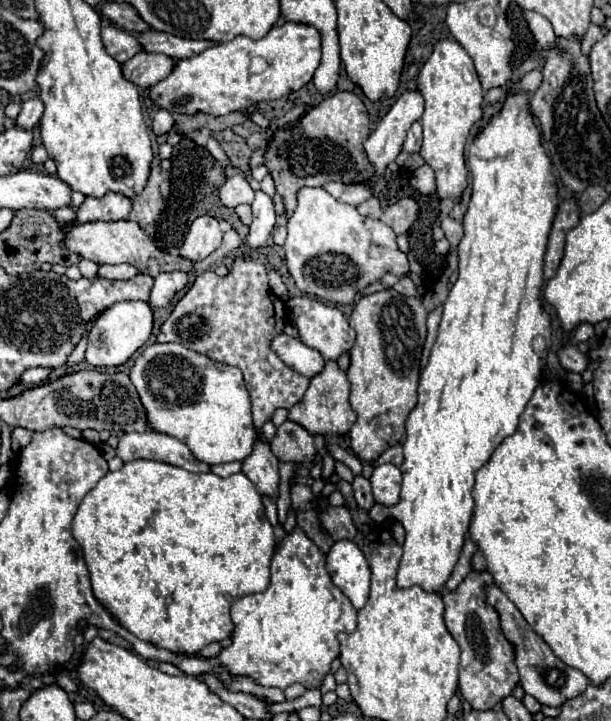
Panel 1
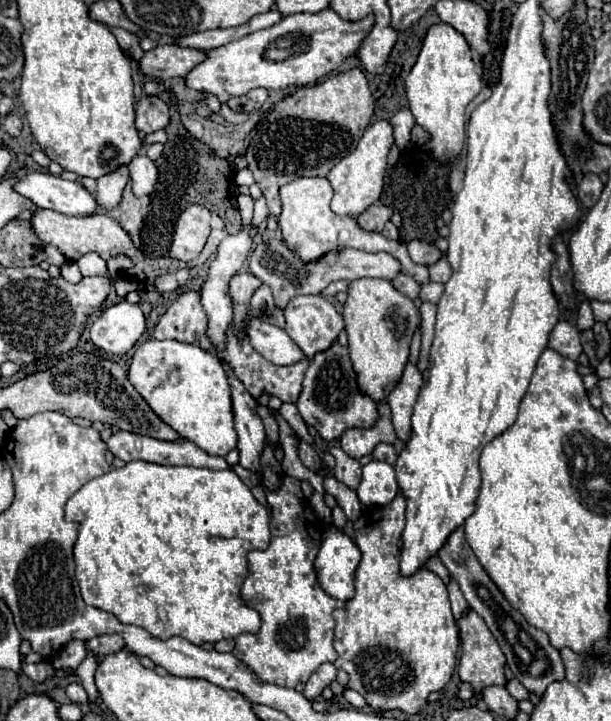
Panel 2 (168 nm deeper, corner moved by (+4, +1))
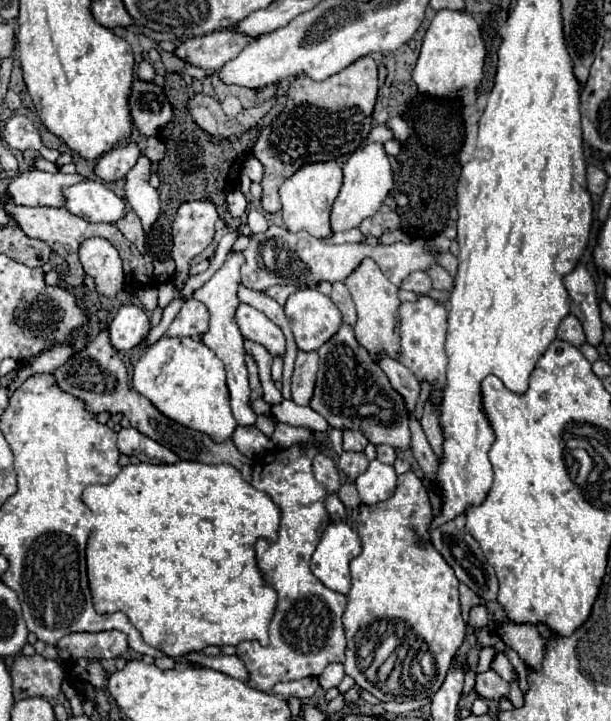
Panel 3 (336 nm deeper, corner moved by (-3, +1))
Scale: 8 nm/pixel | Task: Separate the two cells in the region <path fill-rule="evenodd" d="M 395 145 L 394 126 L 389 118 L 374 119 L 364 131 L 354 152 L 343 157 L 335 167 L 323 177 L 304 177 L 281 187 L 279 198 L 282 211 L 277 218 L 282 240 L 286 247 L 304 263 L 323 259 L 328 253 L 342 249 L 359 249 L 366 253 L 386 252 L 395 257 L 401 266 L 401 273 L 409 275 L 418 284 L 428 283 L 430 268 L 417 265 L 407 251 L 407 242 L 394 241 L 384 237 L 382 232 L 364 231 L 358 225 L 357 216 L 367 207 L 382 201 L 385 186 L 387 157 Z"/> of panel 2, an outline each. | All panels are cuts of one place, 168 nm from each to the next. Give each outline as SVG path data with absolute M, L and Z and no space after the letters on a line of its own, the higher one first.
M389 118L374 119L364 131L354 152L339 160L327 174L333 189L331 208L334 213L357 217L367 207L382 201L386 171L389 168L387 157L392 145L395 145L394 126L391 126Z
M304 177L287 183L281 187L279 198L282 202L282 211L277 218L282 240L286 247L304 263L312 263L323 259L328 253L339 252L342 249L359 249L366 253L386 252L395 257L401 266L401 273L409 275L418 284L428 283L430 268L417 265L412 261L407 251L407 242L394 241L384 237L382 232L364 231L358 225L357 217L351 215L337 215L331 208L333 189L330 180L323 177Z

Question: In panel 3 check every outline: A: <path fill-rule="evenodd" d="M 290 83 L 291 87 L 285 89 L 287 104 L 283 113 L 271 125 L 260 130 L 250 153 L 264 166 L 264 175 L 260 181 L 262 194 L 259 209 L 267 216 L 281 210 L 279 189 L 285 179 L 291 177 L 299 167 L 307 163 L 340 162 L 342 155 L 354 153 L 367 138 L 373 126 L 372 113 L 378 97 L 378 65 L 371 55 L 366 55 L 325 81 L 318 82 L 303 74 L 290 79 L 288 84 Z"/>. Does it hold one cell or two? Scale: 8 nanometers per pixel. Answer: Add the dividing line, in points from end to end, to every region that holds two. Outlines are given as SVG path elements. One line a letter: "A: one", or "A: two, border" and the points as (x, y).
A: one

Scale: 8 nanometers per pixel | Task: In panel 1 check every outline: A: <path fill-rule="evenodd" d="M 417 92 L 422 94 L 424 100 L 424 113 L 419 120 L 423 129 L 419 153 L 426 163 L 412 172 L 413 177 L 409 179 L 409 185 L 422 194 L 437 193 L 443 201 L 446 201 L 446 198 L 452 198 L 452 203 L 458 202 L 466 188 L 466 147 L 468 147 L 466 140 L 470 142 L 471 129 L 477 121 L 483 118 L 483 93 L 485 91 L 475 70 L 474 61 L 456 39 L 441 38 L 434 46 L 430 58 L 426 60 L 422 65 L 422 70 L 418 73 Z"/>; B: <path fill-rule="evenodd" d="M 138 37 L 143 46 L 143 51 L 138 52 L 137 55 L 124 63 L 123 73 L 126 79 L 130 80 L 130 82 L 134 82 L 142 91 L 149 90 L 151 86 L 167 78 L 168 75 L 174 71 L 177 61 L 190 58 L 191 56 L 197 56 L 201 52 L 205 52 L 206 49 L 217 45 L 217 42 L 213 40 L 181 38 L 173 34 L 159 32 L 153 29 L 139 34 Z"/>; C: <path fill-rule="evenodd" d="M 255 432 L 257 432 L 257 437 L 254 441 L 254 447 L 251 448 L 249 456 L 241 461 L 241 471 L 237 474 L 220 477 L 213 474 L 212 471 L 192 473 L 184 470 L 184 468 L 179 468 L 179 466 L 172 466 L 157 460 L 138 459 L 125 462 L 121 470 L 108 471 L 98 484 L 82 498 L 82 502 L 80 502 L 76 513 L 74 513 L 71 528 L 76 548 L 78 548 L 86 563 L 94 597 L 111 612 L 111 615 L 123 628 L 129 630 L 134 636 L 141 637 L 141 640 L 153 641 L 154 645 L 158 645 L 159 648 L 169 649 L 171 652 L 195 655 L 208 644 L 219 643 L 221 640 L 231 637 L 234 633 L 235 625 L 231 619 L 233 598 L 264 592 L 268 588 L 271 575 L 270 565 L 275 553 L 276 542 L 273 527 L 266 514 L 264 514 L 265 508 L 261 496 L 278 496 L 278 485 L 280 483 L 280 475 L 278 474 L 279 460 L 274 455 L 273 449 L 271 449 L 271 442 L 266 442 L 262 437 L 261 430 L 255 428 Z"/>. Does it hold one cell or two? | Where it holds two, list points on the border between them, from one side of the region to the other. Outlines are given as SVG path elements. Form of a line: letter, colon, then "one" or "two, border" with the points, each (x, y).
A: two, border (424, 163), (434, 172), (435, 192)
B: two, border (143, 51), (166, 53), (171, 55), (176, 61)
C: two, border (240, 471), (250, 480), (261, 495)

